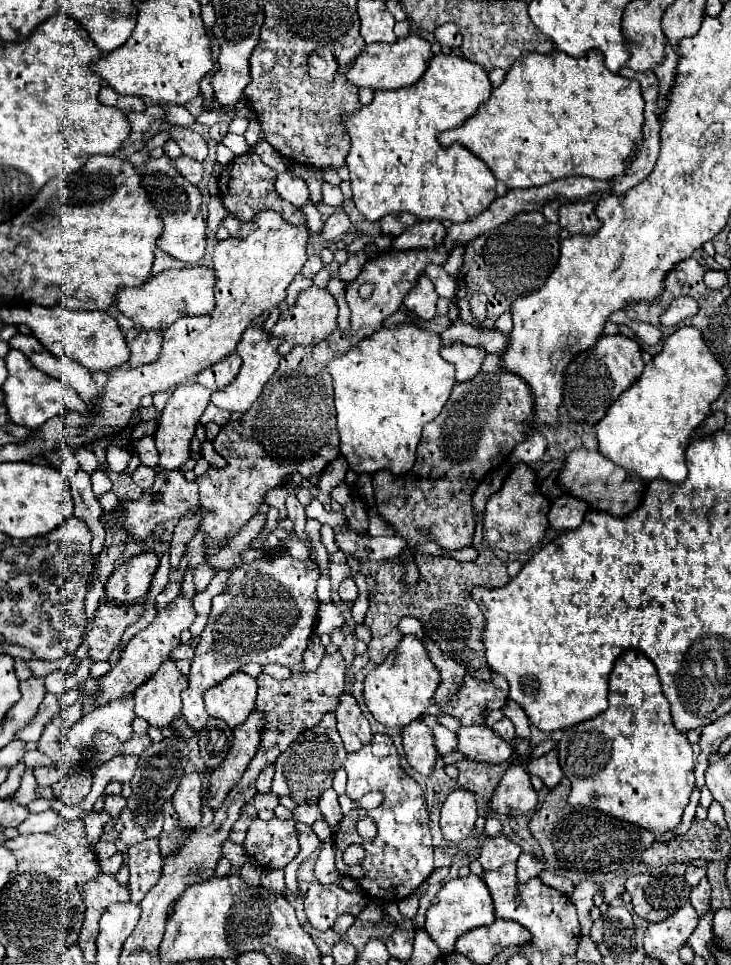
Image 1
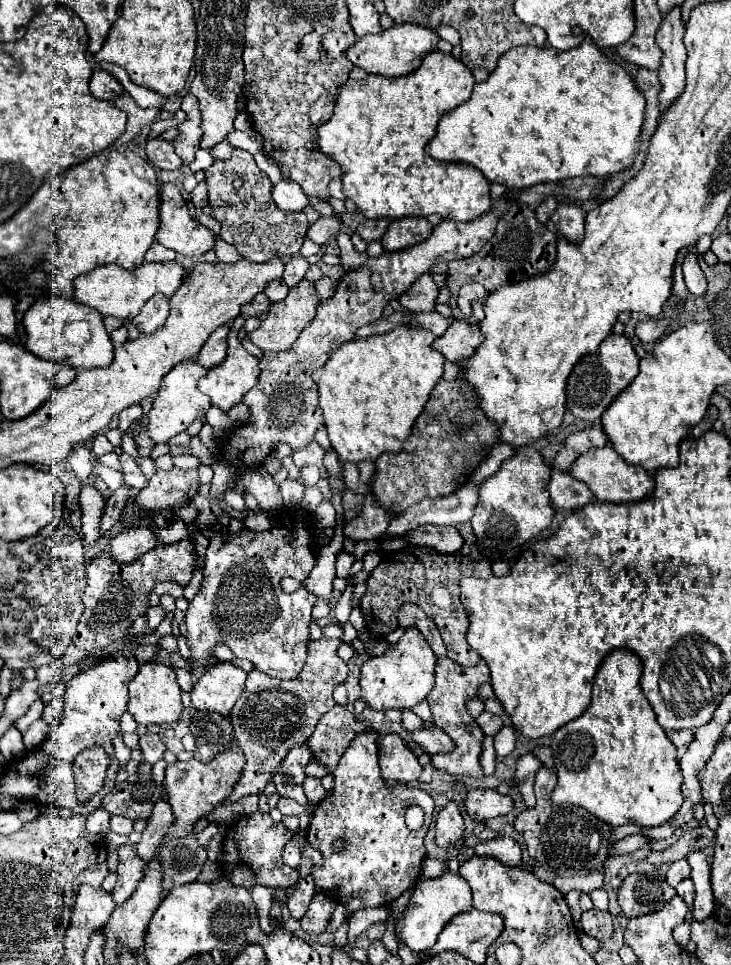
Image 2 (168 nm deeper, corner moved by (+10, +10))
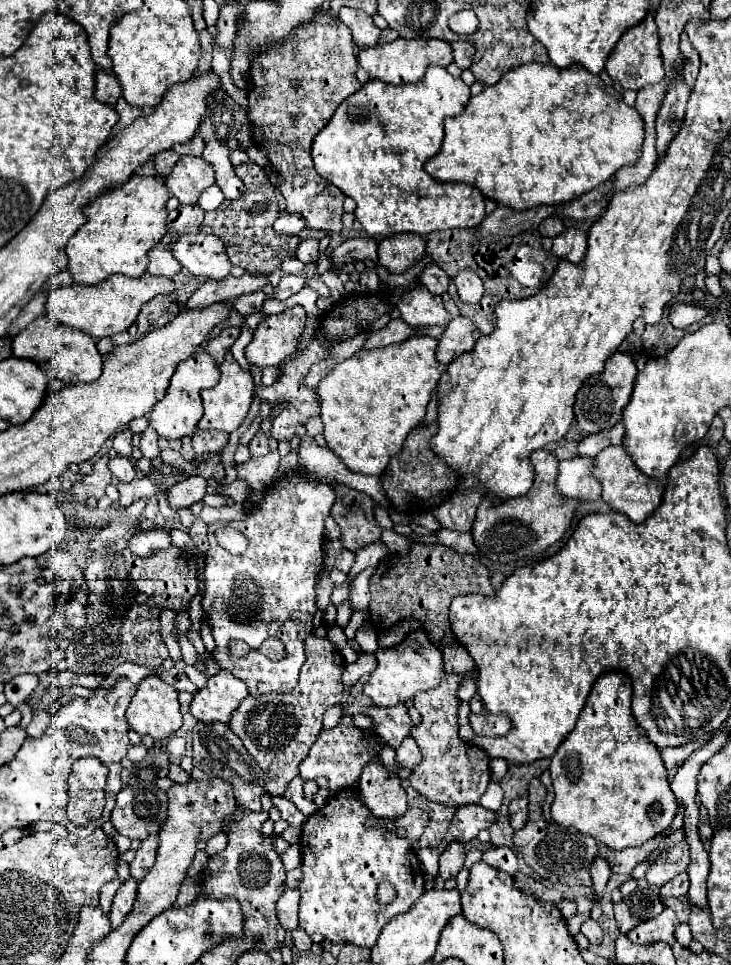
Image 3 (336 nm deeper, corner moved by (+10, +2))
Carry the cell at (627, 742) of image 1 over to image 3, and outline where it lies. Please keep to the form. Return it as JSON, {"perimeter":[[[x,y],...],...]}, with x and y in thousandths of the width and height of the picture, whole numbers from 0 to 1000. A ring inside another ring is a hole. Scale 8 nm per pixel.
{"perimeter":[[[854,696],[824,698],[807,715],[788,754],[763,773],[752,792],[761,821],[755,850],[807,864],[840,881],[873,877],[908,862],[927,839],[903,777],[870,750],[862,727],[865,705]]]}

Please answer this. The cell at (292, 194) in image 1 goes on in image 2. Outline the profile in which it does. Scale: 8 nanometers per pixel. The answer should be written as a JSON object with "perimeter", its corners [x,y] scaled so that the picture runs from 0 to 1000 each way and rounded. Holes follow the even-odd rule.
{"perimeter":[[[386,187],[383,191],[375,193],[372,197],[372,205],[375,211],[386,218],[386,220],[413,220],[421,213],[421,205],[416,199],[410,199],[413,195],[408,195],[408,191],[397,191],[394,187]]]}

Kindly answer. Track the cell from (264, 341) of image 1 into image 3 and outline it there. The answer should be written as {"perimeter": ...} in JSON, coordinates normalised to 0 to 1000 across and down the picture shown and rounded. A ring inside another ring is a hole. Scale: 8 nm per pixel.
{"perimeter":[[[309,365],[309,371],[301,379],[301,394],[293,402],[276,404],[274,410],[279,415],[279,433],[274,435],[271,444],[285,444],[285,446],[306,446],[309,450],[326,446],[326,441],[334,437],[342,419],[345,419],[345,406],[347,406],[347,394],[345,388],[320,373],[315,365]]]}

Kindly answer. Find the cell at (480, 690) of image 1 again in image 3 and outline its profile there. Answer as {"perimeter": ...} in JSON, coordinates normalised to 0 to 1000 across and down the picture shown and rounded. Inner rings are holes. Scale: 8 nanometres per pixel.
{"perimeter":[[[643,694],[637,698],[607,698],[599,713],[588,717],[572,717],[566,721],[566,734],[577,742],[577,750],[564,754],[564,763],[577,775],[577,790],[566,796],[561,804],[561,812],[583,827],[594,831],[605,831],[610,835],[632,835],[632,833],[654,833],[657,825],[665,821],[670,810],[670,783],[659,779],[659,775],[632,767],[627,763],[627,713],[635,705],[651,705],[654,694]]]}

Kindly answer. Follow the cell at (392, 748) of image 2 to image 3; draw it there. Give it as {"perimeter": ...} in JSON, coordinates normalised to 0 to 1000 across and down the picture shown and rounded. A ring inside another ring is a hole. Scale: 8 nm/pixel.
{"perimeter":[[[512,785],[492,804],[492,827],[517,848],[542,848],[555,841],[555,819],[550,817],[550,806],[542,800],[534,800],[520,785]]]}

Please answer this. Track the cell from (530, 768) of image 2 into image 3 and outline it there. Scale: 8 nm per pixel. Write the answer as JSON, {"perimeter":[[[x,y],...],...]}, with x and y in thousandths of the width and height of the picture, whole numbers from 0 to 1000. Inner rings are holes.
{"perimeter":[[[714,823],[698,831],[698,854],[711,860],[722,850],[722,823]]]}

